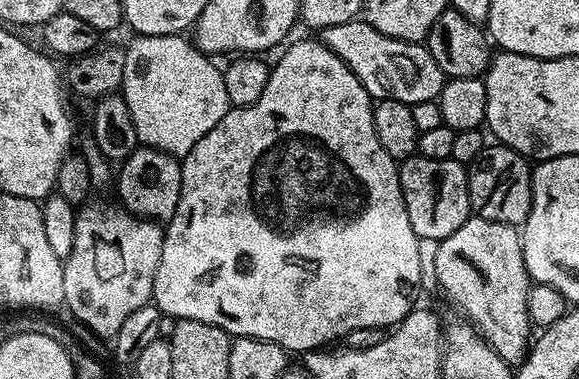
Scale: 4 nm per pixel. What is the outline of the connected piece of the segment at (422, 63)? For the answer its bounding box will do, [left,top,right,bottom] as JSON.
[319,18,447,105]

